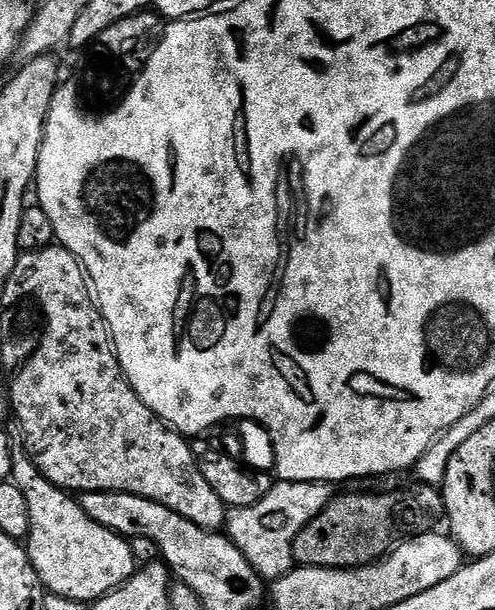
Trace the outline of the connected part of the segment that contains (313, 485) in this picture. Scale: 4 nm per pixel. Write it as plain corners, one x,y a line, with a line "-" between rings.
275,481
273,488
268,492
268,496
264,496
264,500
259,500
257,504
252,504
248,508
229,511
224,527
225,533
234,541
236,548
240,548
240,552
248,560
248,564
252,564
252,568
261,578
264,580
283,578
289,570
295,569
296,566
294,560
296,536
333,500
335,493
335,487
328,482

